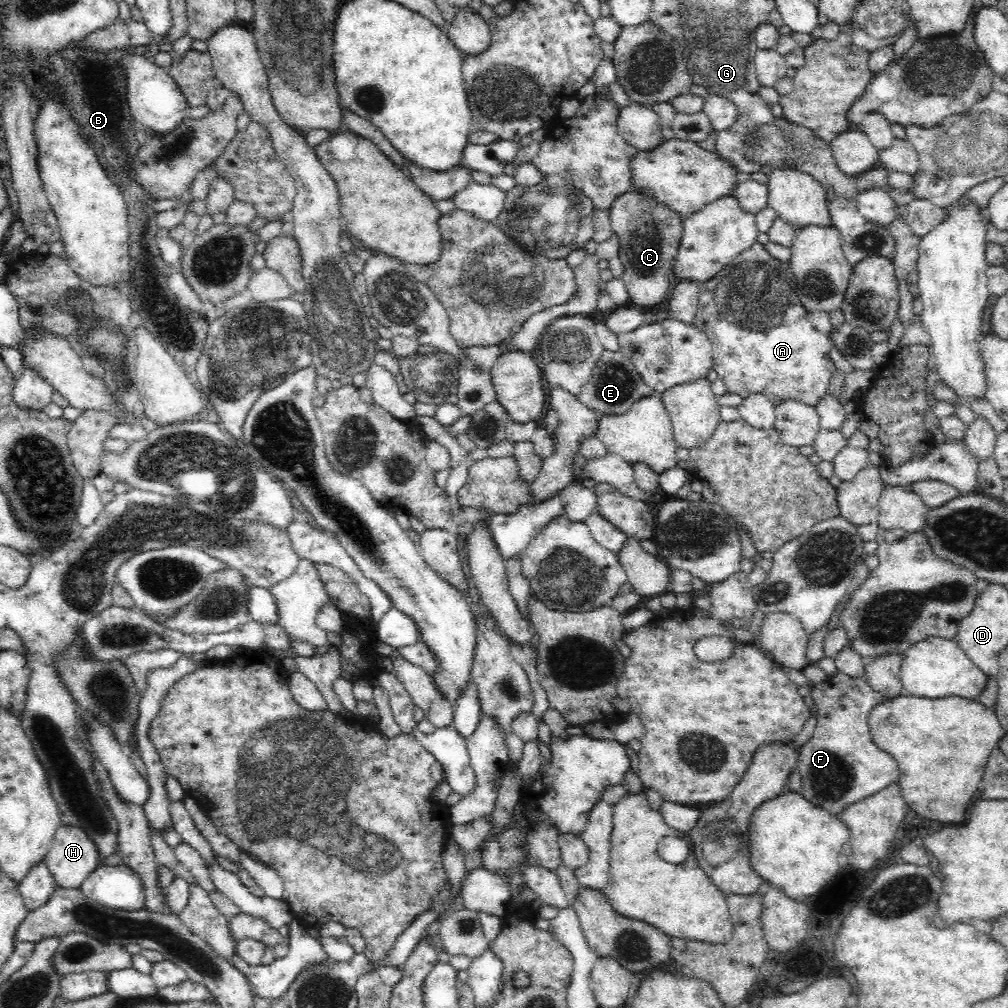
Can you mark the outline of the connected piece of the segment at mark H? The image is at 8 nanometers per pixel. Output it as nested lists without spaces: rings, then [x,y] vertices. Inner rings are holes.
[[[61,825],[53,837],[45,864],[57,887],[80,889],[99,864],[99,850],[87,830]]]

